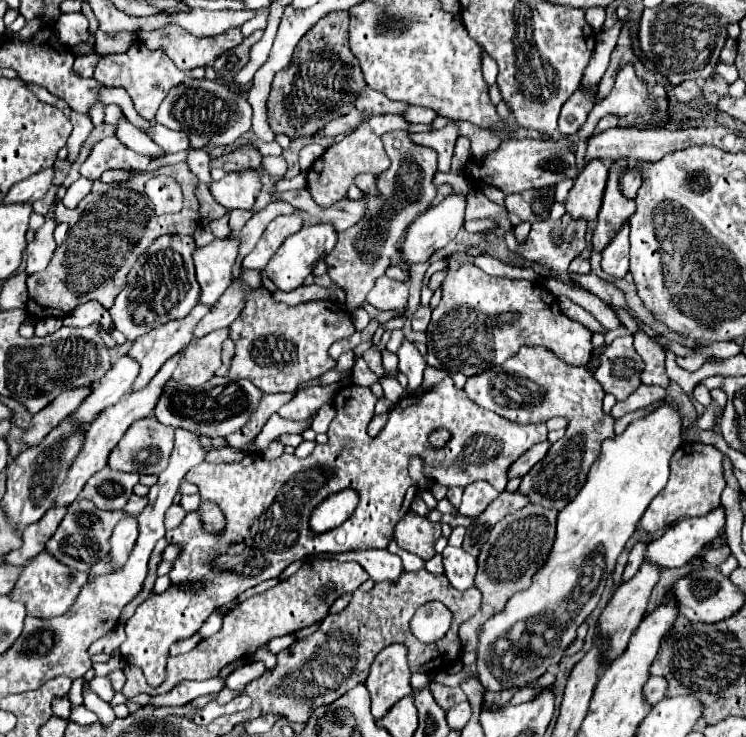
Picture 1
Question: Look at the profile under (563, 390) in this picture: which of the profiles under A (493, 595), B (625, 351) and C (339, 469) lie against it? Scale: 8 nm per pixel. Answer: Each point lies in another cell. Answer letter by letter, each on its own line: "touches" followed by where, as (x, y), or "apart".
A: touches (544, 506)
B: touches (598, 381)
C: touches (496, 412)

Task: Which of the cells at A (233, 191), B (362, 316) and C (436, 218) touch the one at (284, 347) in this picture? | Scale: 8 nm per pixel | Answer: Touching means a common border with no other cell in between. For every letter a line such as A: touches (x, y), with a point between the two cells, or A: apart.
A: apart
B: touches (352, 322)
C: apart

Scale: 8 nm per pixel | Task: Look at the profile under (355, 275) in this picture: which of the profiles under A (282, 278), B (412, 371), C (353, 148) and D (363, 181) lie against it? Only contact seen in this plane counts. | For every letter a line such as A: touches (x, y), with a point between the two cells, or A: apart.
A: touches (333, 248)
B: apart
C: touches (387, 155)
D: touches (377, 189)

